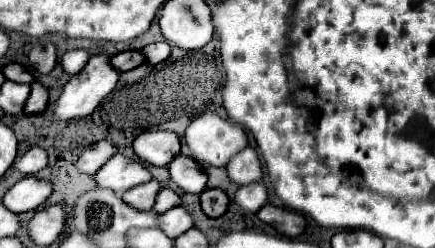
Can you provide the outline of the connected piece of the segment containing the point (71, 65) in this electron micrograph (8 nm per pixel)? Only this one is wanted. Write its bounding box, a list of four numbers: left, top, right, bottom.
[61,49,89,75]

